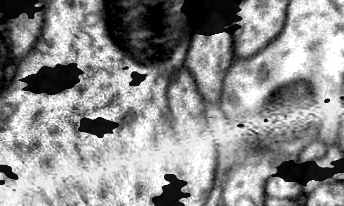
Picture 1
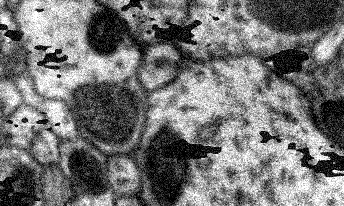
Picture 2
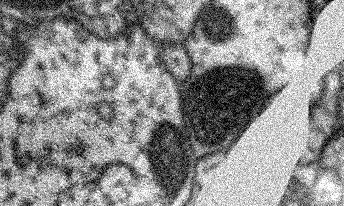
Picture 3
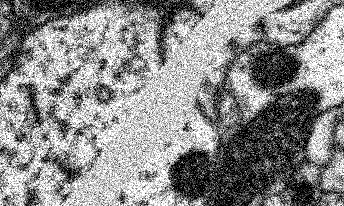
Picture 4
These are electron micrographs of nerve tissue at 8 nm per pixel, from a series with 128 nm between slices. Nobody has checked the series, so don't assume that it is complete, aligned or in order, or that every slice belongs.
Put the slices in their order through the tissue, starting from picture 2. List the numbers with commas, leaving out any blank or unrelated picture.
2, 3, 4, 1

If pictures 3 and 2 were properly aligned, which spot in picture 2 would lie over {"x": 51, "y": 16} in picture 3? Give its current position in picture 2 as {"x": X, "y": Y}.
{"x": 270, "y": 39}

